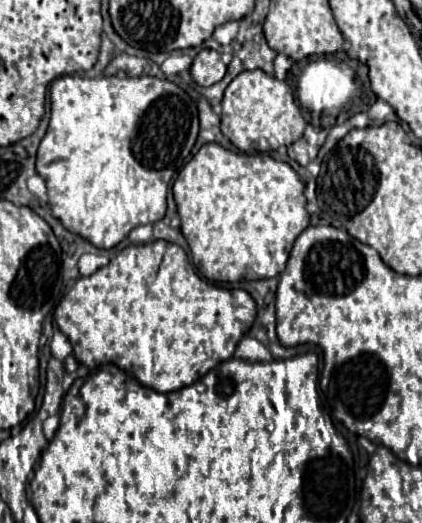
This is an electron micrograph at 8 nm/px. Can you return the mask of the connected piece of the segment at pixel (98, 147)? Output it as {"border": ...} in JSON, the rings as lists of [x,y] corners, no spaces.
{"border":[[[62,76],[50,86],[50,102],[50,126],[38,147],[36,170],[46,180],[52,214],[64,228],[80,234],[96,248],[110,250],[136,226],[162,220],[166,214],[168,184],[190,158],[198,138],[200,122],[194,100],[174,82],[154,76]]]}

